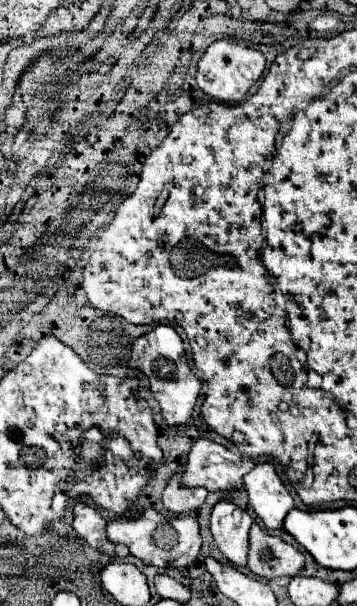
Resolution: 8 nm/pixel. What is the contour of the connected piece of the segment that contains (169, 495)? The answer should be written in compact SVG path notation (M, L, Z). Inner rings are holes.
M170 479L168 485L164 487L164 493L162 493L162 503L168 511L174 511L174 513L188 513L188 511L196 511L204 499L206 499L208 491L202 489L202 487L184 487L180 485L180 481L176 479Z

